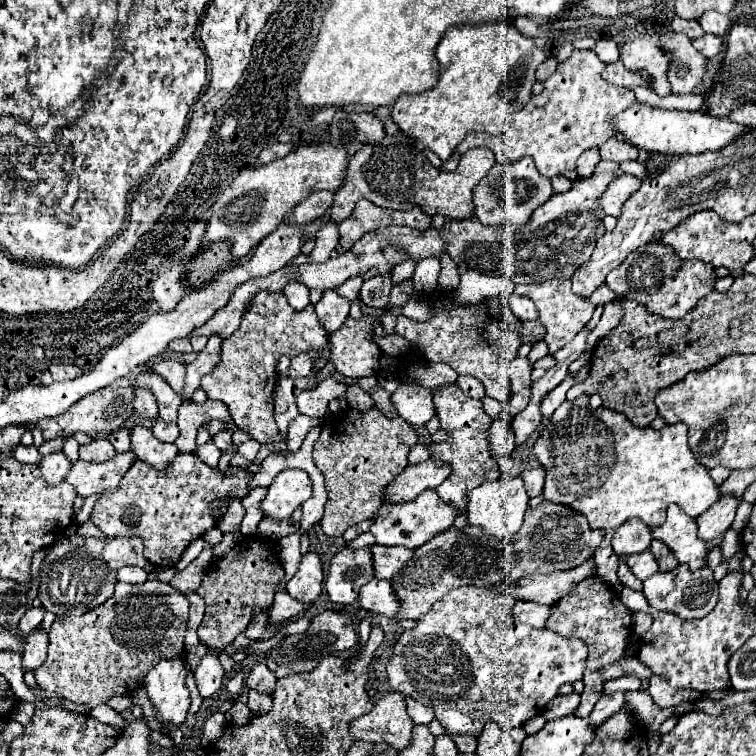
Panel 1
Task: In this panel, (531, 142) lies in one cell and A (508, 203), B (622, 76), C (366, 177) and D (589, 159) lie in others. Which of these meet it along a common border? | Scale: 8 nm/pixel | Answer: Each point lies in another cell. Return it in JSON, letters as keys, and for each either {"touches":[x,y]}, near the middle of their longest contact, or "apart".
{"A":{"touches":[533,162]},"B":{"touches":[611,83]},"C":{"touches":[465,153]},"D":{"touches":[581,153]}}

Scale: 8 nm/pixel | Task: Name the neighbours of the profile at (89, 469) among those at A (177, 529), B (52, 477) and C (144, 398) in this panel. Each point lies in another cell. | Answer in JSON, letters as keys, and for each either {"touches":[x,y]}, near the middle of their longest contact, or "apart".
{"A":{"touches":[121,479]},"B":{"touches":[68,472]},"C":"apart"}

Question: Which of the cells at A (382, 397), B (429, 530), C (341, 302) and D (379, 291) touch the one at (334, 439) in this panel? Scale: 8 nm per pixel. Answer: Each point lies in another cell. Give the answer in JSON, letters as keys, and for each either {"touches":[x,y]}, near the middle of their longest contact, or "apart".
{"A":{"touches":[386,415]},"B":{"touches":[378,509]},"C":"apart","D":"apart"}

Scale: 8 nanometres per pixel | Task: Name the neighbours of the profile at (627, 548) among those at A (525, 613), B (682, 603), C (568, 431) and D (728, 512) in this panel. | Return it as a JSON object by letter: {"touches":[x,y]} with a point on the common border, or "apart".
{"A":"apart","B":"apart","C":{"touches":[635,518]},"D":"apart"}

